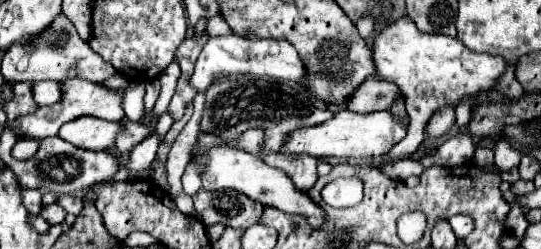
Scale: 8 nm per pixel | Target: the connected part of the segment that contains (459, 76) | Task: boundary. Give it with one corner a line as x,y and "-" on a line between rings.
408,16
388,24
376,36
372,52
378,74
388,82
394,82
402,90
410,116
410,132
390,150
388,160
404,158
406,154
414,154
418,150
420,142
424,140
424,124
432,116
434,108
440,108
446,102
456,102
466,94
492,90
502,74
506,74
506,70
510,68
502,58
470,52
458,38
420,32

